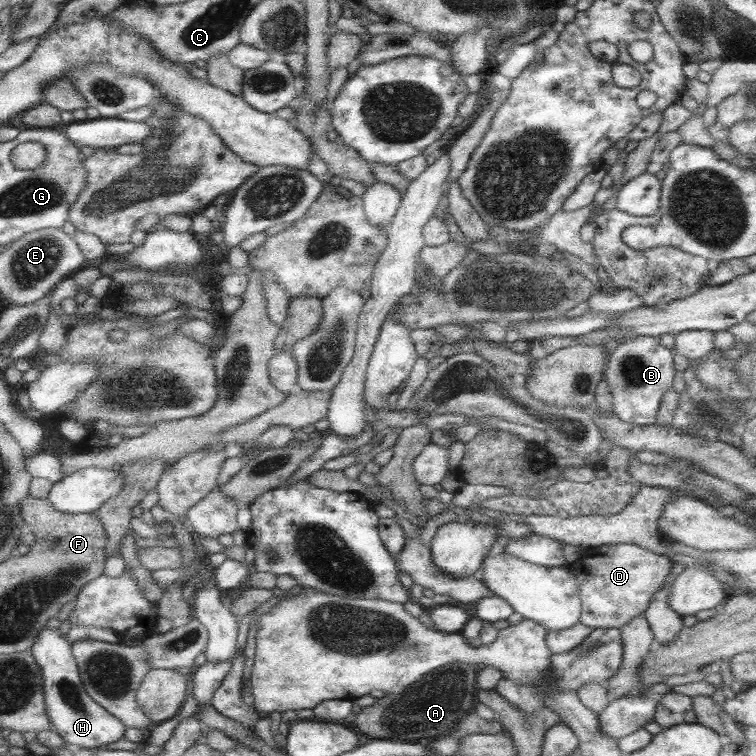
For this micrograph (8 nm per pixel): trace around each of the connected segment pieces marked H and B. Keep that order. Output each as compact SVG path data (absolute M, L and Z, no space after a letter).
M45 628L35 638L30 652L37 662L38 671L41 672L44 707L51 728L64 739L66 746L72 750L87 748L94 751L99 746L124 739L124 731L127 729L124 723L92 701L84 690L79 668L66 635L62 635L58 629Z
M652 336L624 339L610 351L603 376L611 394L613 414L618 420L636 426L655 424L662 397L674 382L674 355L673 349L664 347L659 338Z

